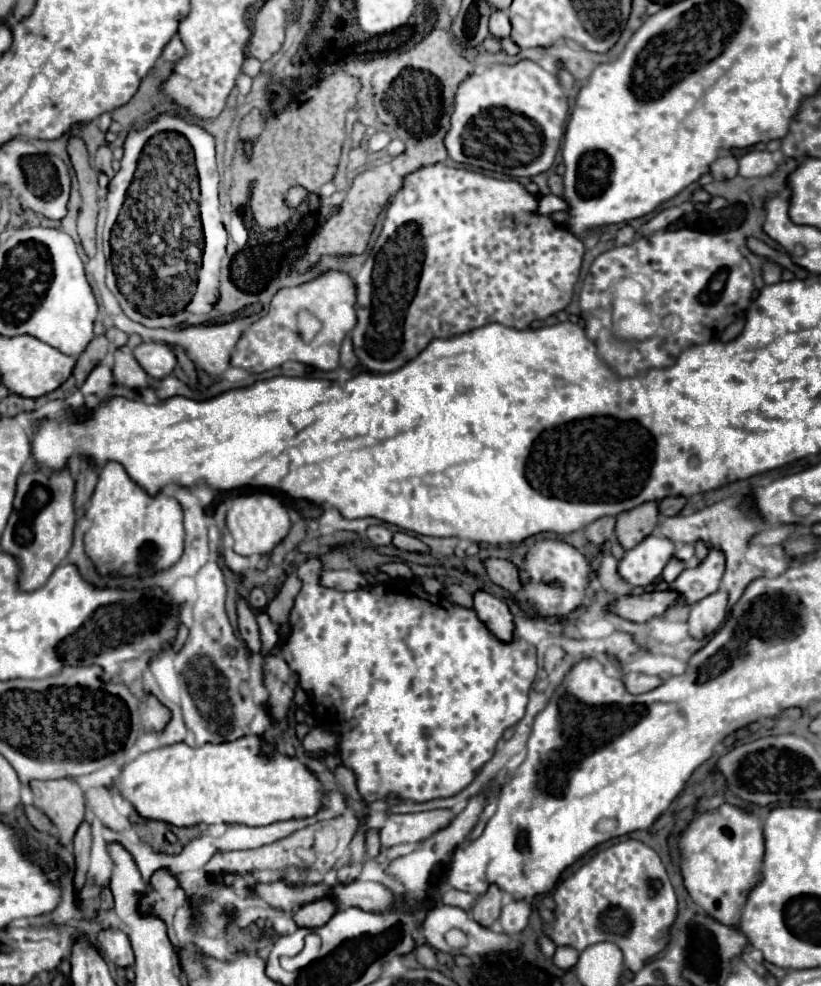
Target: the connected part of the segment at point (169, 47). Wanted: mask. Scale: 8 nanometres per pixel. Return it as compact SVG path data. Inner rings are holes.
M175 35L165 47L163 47L163 53L161 53L161 57L165 59L165 61L177 61L177 59L181 59L185 55L185 47L181 45L181 39Z

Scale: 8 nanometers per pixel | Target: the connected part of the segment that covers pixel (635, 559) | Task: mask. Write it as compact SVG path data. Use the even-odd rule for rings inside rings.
M645 537L637 547L629 549L619 561L619 573L631 585L649 585L653 583L667 561L673 557L675 545L667 537Z

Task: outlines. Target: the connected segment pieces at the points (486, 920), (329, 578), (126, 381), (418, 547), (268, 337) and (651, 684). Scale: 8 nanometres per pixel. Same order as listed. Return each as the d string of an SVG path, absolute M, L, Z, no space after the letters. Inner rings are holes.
M491 885L489 891L473 905L471 917L481 925L481 927L491 927L499 913L501 913L501 891L497 885Z
M325 569L321 575L319 575L319 583L325 585L325 587L333 587L333 589L339 589L339 591L353 591L353 589L359 589L359 587L365 587L367 581L361 573L357 571L333 571L333 569Z
M127 345L119 347L115 351L115 367L113 367L113 377L117 383L129 387L129 389L141 389L147 387L147 373L141 369L137 359L133 357L131 349Z
M405 531L395 533L395 537L393 537L393 545L395 545L397 549L401 549L401 551L409 551L409 553L427 553L427 551L429 551L429 547L427 547L425 543L421 543L417 537L413 537L413 535L405 533Z
M331 269L331 271L325 271L325 273L317 275L313 281L307 281L307 283L297 285L297 287L291 287L291 289L277 291L277 295L271 301L269 313L265 317L261 317L257 323L253 323L243 333L241 341L235 345L233 355L231 355L231 365L233 367L243 367L249 373L263 373L263 371L281 367L285 361L301 361L305 365L313 365L317 369L331 371L331 369L337 369L339 367L339 347L341 347L341 341L345 339L345 335L353 327L355 327L355 283L353 283L353 279L347 273ZM303 309L313 311L313 315L317 315L317 319L321 321L321 331L309 343L305 343L301 339L299 329L297 329L297 313L303 311Z
M627 673L627 675L625 675L625 685L627 685L627 689L629 689L633 695L653 691L653 689L659 687L661 683L663 683L663 679L657 677L657 675L645 675L645 673Z

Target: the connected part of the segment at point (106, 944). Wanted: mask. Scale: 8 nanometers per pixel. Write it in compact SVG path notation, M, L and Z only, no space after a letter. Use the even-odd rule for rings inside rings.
M101 929L97 933L97 941L107 951L107 955L117 967L131 967L135 963L129 937L121 933L119 929Z

